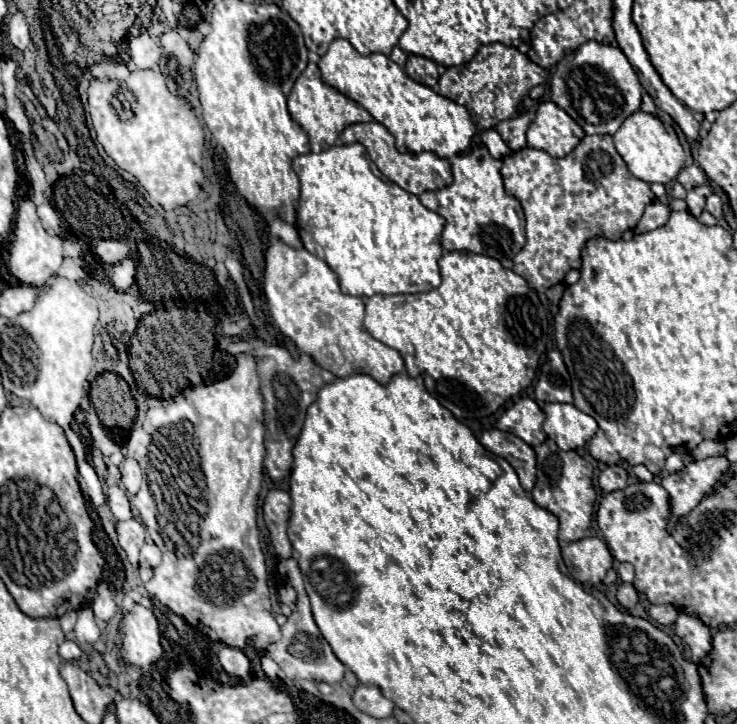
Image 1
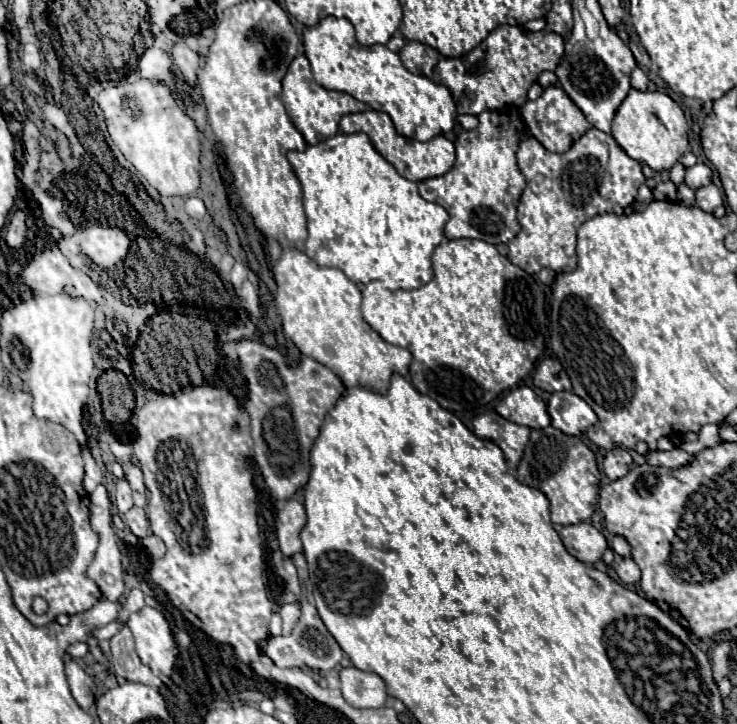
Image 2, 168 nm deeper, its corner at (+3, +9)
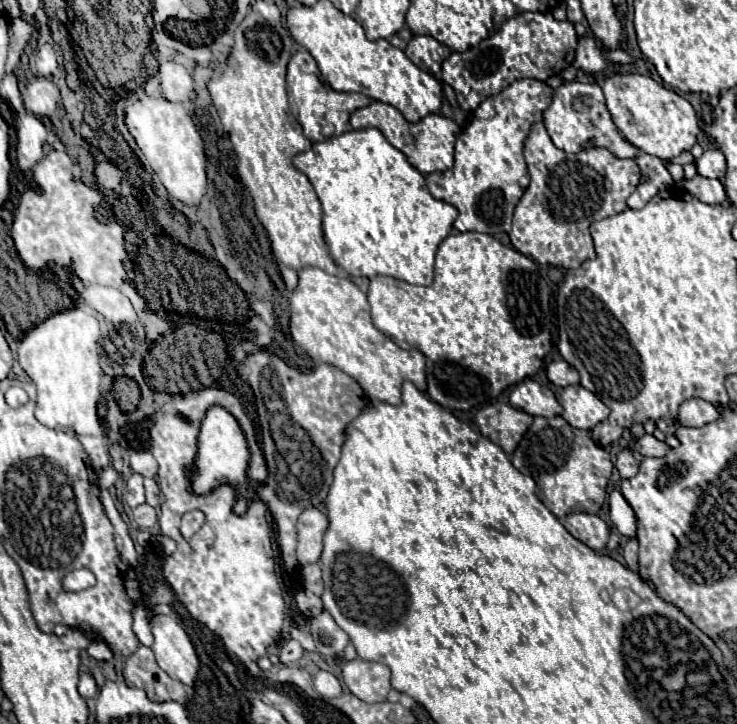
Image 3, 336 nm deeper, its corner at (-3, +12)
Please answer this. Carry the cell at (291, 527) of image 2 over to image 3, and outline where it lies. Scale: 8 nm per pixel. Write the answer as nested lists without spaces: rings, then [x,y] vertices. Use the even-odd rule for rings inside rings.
[[[306,508],[298,518],[298,560],[300,564],[312,564],[320,560],[322,536],[328,528],[328,518],[318,508]]]

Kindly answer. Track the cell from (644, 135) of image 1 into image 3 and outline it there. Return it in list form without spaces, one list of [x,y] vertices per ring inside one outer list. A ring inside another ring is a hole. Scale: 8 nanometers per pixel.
[[[614,74],[602,82],[602,90],[614,124],[620,128],[624,138],[638,146],[642,152],[670,162],[680,152],[690,150],[696,144],[700,126],[692,104],[678,96],[674,90],[654,82],[650,76]]]

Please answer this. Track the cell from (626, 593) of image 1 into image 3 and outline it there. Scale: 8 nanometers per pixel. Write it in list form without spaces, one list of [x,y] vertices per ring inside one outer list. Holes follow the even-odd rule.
[[[628,538],[626,546],[624,546],[624,560],[628,564],[630,570],[638,570],[638,540],[636,538]]]

